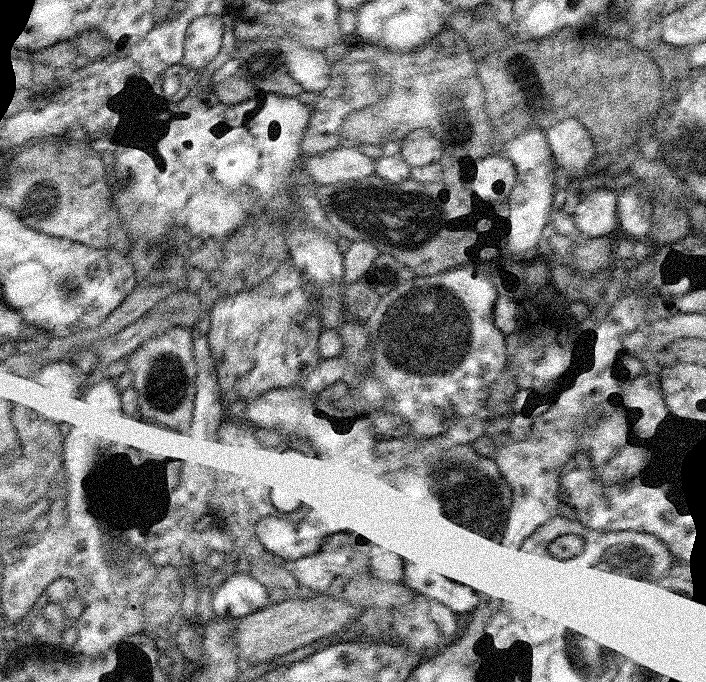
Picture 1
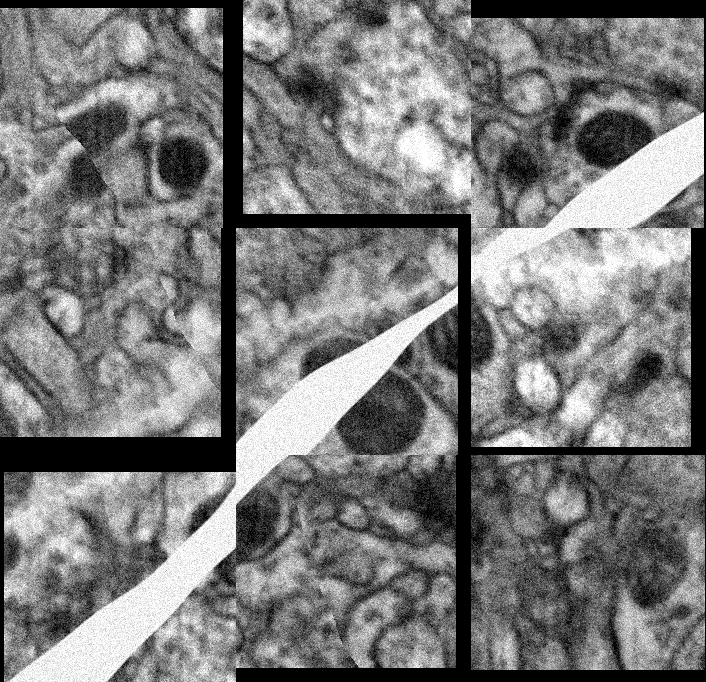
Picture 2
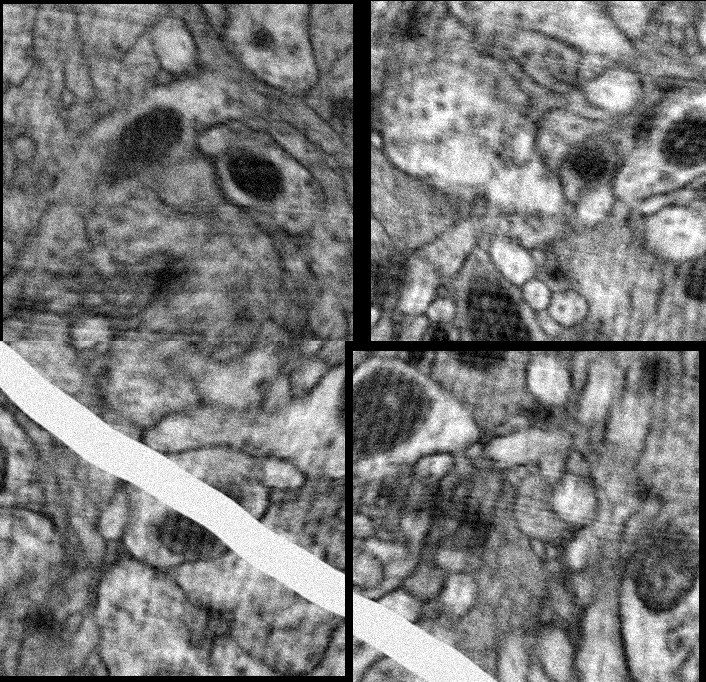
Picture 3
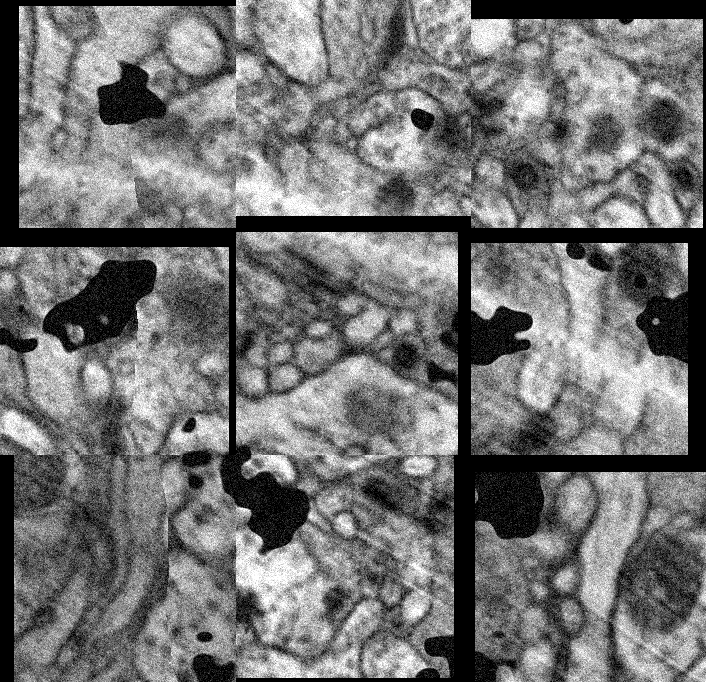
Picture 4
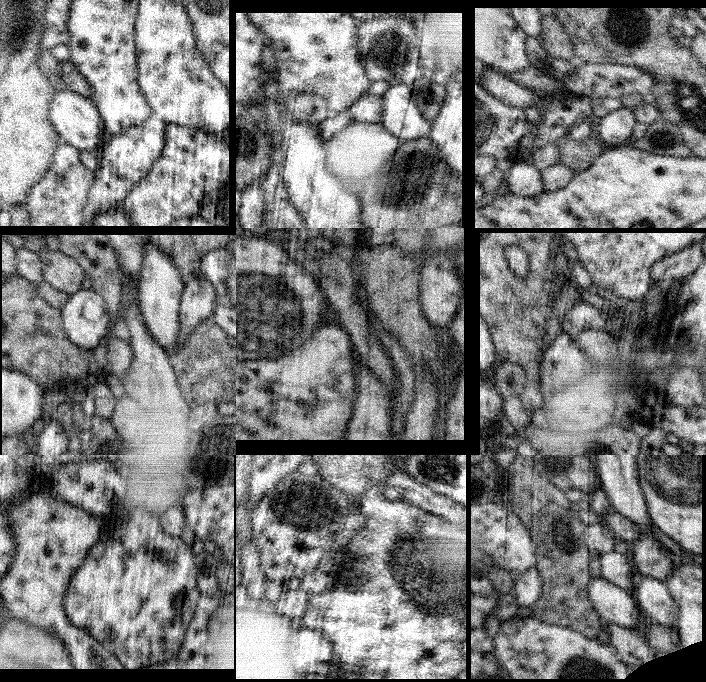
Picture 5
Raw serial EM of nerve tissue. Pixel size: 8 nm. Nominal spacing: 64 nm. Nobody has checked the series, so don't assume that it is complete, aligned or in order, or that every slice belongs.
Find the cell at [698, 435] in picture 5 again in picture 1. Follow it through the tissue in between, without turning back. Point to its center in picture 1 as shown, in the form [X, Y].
[197, 170]

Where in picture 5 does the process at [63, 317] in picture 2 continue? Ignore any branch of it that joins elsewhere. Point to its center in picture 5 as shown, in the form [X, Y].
[311, 655]

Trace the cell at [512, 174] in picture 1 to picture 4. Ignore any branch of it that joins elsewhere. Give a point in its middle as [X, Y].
[541, 380]

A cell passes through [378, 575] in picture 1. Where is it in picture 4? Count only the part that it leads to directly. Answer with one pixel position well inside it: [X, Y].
[359, 403]

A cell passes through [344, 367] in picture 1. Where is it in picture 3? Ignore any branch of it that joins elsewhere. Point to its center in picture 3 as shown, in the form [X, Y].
[322, 308]

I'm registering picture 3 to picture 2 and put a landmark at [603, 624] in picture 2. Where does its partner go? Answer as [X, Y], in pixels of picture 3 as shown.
[613, 632]

